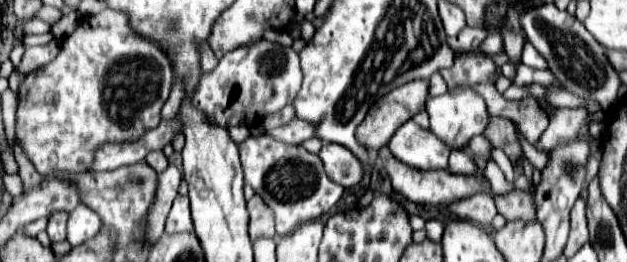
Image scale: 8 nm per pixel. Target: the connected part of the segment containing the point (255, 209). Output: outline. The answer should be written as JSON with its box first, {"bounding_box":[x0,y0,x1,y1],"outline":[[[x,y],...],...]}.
{"bounding_box":[247,195,275,241],"outline":[[[255,195],[253,199],[247,201],[247,211],[249,211],[251,241],[257,241],[259,237],[273,237],[275,235],[273,213],[269,207],[265,207],[265,203],[259,195]]]}

